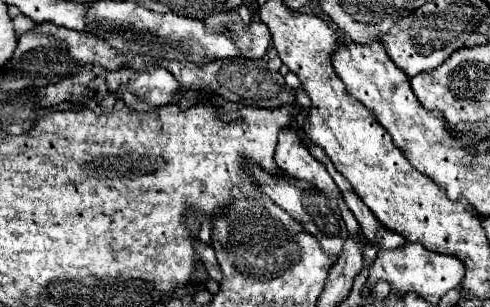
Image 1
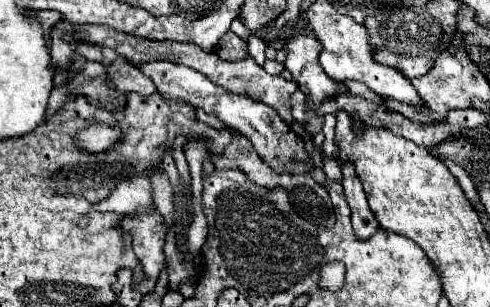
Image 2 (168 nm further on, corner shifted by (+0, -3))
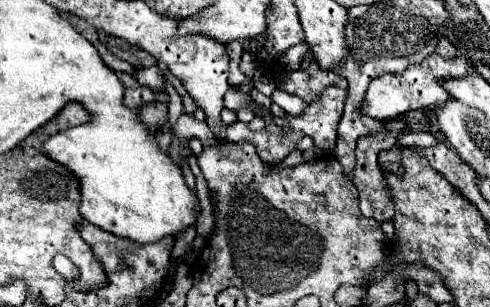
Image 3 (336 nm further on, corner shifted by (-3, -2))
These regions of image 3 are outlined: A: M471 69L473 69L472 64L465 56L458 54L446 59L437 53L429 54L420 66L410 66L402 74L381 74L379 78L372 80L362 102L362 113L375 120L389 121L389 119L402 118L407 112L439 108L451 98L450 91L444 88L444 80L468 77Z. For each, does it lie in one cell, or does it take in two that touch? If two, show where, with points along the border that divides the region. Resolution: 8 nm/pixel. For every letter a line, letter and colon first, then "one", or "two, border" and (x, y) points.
A: one

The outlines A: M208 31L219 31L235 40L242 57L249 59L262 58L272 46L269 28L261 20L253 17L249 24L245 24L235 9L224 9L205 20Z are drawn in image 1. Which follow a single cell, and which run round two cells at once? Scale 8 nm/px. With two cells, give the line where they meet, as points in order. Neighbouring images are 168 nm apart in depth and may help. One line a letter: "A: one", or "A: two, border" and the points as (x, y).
A: one

